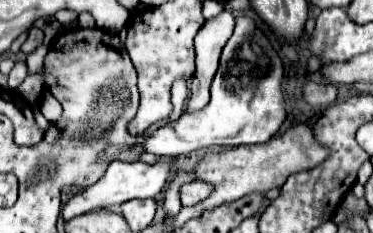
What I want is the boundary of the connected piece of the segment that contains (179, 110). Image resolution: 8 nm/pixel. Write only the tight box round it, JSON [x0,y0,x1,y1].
[169,81,189,121]

